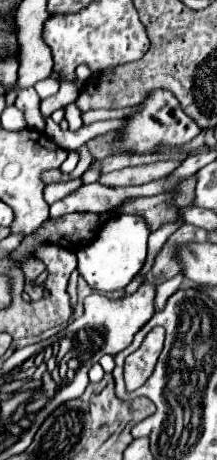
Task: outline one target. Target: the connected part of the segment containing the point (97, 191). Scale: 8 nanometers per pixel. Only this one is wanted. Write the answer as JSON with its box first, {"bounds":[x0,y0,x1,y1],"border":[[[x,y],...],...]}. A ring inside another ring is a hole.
{"bounds":[49,180,165,216],"border":[[[161,180],[149,182],[145,186],[131,186],[131,188],[109,188],[95,182],[95,184],[77,188],[75,192],[71,192],[71,196],[65,196],[63,200],[51,204],[49,214],[51,216],[63,216],[69,212],[97,212],[99,214],[117,206],[125,196],[127,198],[153,196],[153,194],[161,194],[163,190],[165,186],[161,184]]]}

